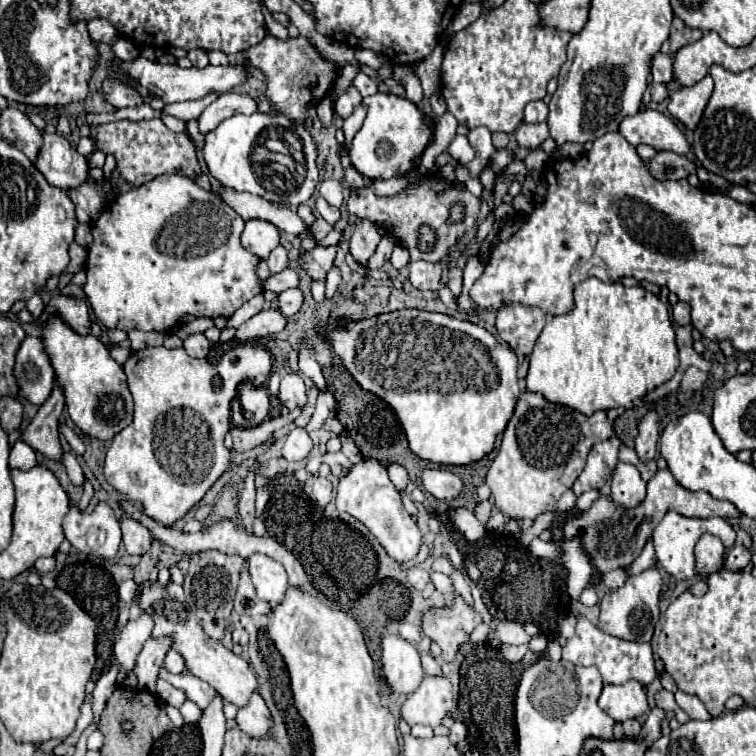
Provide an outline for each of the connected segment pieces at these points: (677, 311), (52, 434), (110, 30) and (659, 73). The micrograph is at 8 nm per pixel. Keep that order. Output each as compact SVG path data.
M678 303L674 309L672 309L672 317L678 325L690 325L690 305L686 303Z
M54 381L50 397L38 409L36 417L26 427L26 431L20 435L22 441L26 441L30 447L40 451L48 459L60 459L62 455L62 447L58 441L58 417L62 415L64 405L66 405L64 389L60 387L58 381Z
M92 19L92 21L88 21L88 33L90 33L90 37L94 41L108 43L108 45L112 45L120 37L118 31L106 19Z
M658 51L650 61L650 75L654 83L670 83L672 81L672 57Z

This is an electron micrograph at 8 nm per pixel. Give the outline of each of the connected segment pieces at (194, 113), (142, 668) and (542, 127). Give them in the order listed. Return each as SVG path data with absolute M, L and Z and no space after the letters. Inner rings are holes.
M206 95L198 101L182 101L182 103L172 103L172 105L166 105L164 107L164 113L168 115L174 115L182 121L190 121L190 119L198 119L200 113L204 111L204 107L208 107L212 101L216 101L218 95Z
M148 639L142 647L142 653L138 653L138 661L134 665L134 675L138 677L138 689L146 689L154 693L156 679L164 661L164 655L170 649L168 639Z
M520 123L520 127L514 131L514 137L520 147L534 149L534 147L540 147L550 135L548 135L546 123L536 123L536 125Z

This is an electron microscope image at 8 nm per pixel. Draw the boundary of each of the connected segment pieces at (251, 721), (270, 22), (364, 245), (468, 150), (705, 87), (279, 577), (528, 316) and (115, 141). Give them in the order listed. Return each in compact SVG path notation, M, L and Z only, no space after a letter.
M254 691L248 705L244 705L242 709L238 709L236 715L236 723L238 727L252 735L252 737L262 737L266 733L272 731L272 719L270 719L270 711L264 703L264 699Z
M264 5L264 21L266 23L266 27L268 27L268 33L270 35L274 35L274 37L280 37L280 39L286 39L288 37L288 29L282 25L282 23L278 23L278 21L274 21L274 17L272 17L272 13L266 9Z
M360 219L354 227L354 233L350 237L350 253L358 263L366 263L368 257L376 251L376 245L380 243L382 235L378 233L376 225L372 221Z
M464 135L454 137L454 141L448 147L448 153L452 155L452 159L456 159L460 163L466 163L466 165L476 157L476 151L470 147L470 143L468 143L468 139Z
M706 75L702 81L698 81L694 87L682 87L676 93L672 93L668 111L674 119L682 121L688 129L694 129L704 113L704 107L712 95L712 77Z
M254 553L246 557L246 569L250 571L256 593L262 601L274 605L284 599L284 591L288 587L288 575L278 561L274 561L268 555Z
M502 303L496 315L496 329L502 341L506 341L518 355L530 355L532 347L546 325L546 313L538 307Z
M160 119L112 121L106 125L98 125L96 147L116 157L116 167L120 171L120 177L132 185L142 185L164 173L182 173L194 179L196 173L200 171L196 149L194 143L188 139L188 135L170 131Z

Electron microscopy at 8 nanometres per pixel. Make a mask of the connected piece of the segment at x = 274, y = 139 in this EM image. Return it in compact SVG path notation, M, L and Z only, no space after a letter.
M232 115L204 135L202 153L210 175L224 187L248 191L292 209L306 203L318 183L316 143L310 131L282 115Z

